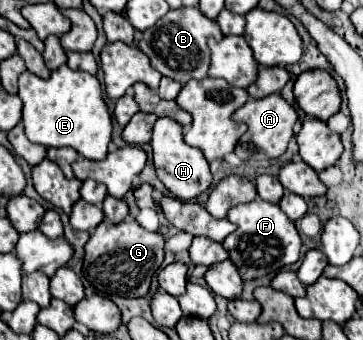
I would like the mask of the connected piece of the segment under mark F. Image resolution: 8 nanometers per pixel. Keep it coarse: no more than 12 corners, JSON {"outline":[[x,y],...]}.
{"outline":[[278,205],[232,207],[222,245],[244,281],[300,259],[300,235]]}

